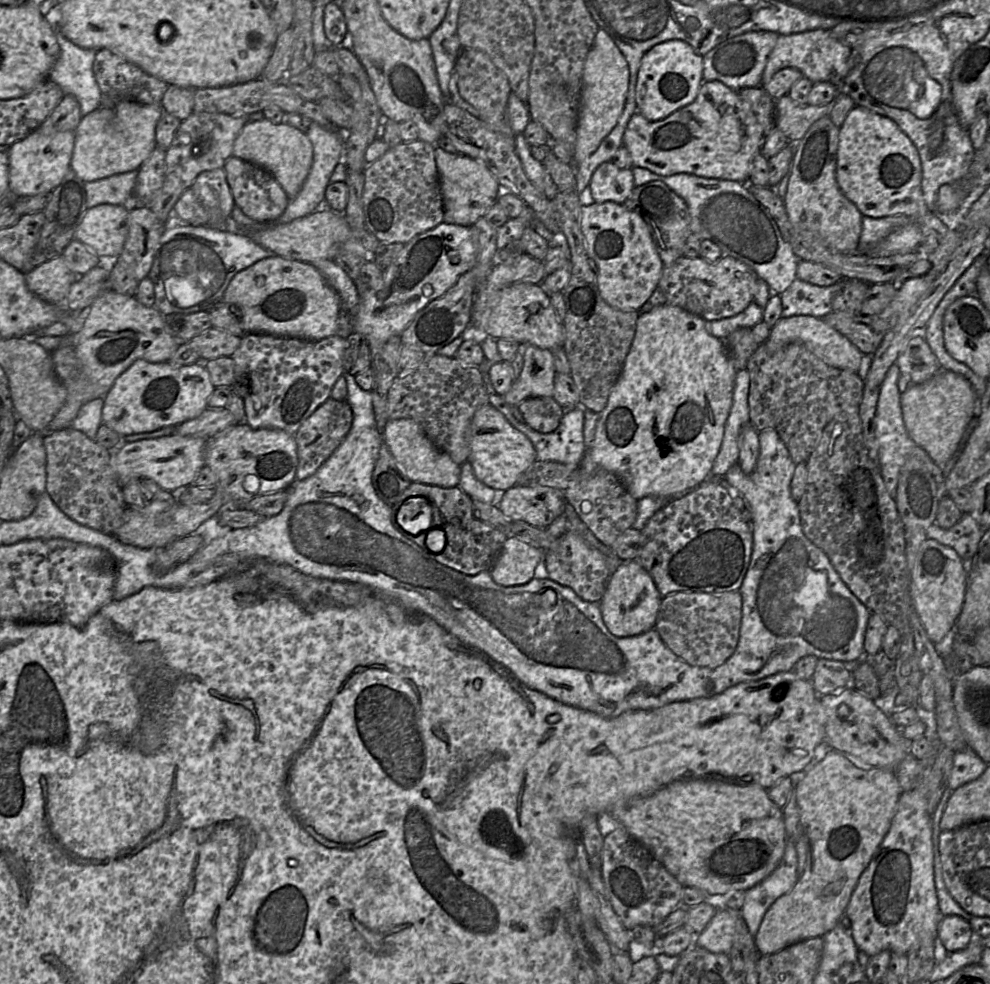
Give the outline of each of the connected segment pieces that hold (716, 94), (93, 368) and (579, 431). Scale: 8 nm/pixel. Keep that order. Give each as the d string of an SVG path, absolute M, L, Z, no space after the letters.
M718 80L703 81L692 103L662 120L650 121L637 111L623 135L634 166L662 176L688 173L740 183L748 182L752 161L763 142L764 130L749 103Z
M106 289L102 291L98 297L93 301L89 309L85 312L83 323L80 331L76 334L71 335L72 344L63 344L63 345L72 345L75 348L76 354L81 361L82 367L80 369L80 374L77 379L73 379L72 381L67 381L66 383L66 398L64 405L61 407L61 409L58 411L58 413L55 415L55 417L52 419L52 421L49 424L49 429L51 431L58 431L62 430L64 428L68 428L71 424L71 422L76 418L80 408L87 402L92 401L97 398L103 398L108 391L111 389L113 383L117 379L117 377L123 373L134 361L138 359L143 359L151 363L160 363L160 362L167 362L170 357L173 355L175 350L180 345L180 342L178 342L168 331L168 326L166 325L163 315L155 308L155 307L147 307L141 304L135 296L128 296L124 294L119 294L118 292L114 291L113 289Z
M485 359L485 361L478 366L482 372L483 381L487 388L489 403L499 410L511 425L527 436L536 449L537 459L539 461L555 461L563 464L579 464L586 454L584 443L584 408L586 407L577 406L571 410L564 410L560 424L553 432L541 433L536 431L524 421L522 414L518 410L518 406L510 405L501 395L495 392L489 376L489 368L492 364L493 362L489 362Z

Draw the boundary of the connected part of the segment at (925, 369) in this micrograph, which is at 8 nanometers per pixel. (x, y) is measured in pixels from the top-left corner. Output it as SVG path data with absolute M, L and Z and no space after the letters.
M914 336L906 344L897 361L901 373L908 374L913 384L929 380L940 365L923 336Z

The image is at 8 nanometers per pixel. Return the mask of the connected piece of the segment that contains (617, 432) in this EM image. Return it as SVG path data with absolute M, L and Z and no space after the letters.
M668 303L639 314L635 336L624 361L622 371L610 392L606 407L600 412L594 441L588 451L589 457L599 466L617 475L630 495L637 501L646 496L659 496L670 498L670 500L683 497L711 475L713 462L721 446L725 422L732 406L736 374L737 369L726 349L724 340L711 335L707 331L706 320L702 317Z

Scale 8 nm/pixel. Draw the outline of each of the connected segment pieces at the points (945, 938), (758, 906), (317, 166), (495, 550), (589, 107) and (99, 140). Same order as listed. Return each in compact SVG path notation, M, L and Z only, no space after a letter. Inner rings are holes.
M957 915L942 916L938 941L949 953L966 948L973 935L969 921Z
M788 838L783 857L775 870L764 880L746 890L740 915L752 936L756 935L769 907L780 896L791 891L797 880L797 851L793 840Z
M312 122L306 134L313 146L312 167L301 190L295 198L289 200L285 211L274 224L289 223L322 208L326 204L325 191L330 184L330 177L336 165L344 160L345 132L341 132L336 128L325 128Z
M412 482L410 486L400 495L399 501L391 506L391 518L393 525L408 539L427 552L437 562L466 575L476 575L482 571L489 571L499 555L507 534L474 516L472 498L462 491L458 486L443 488L436 485ZM421 496L427 499L432 507L431 529L417 535L404 531L396 521L398 509L409 497ZM432 530L442 530L445 537L445 547L440 552L435 552L436 535Z
M598 28L582 72L582 88L577 122L577 137L573 160L570 165L579 165L597 150L602 140L616 126L625 106L629 84L627 61L613 38Z
M121 101L113 107L100 106L83 116L75 130L75 144L70 161L70 169L84 182L138 170L156 147L155 131L162 112L161 104Z

